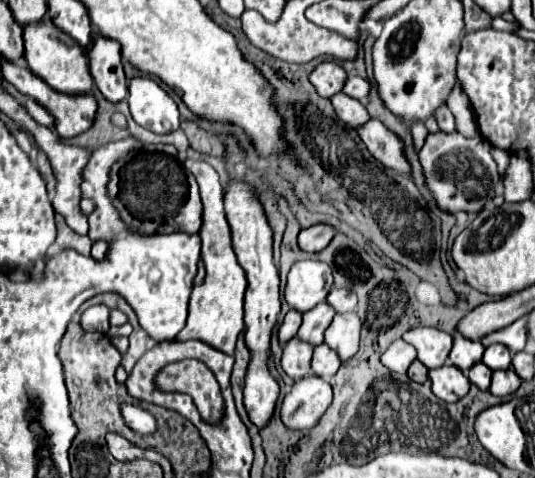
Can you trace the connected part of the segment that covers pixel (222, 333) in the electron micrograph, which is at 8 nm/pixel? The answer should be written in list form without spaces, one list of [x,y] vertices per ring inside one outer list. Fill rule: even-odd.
[[[196,160],[192,164],[192,174],[198,182],[198,192],[204,204],[204,216],[202,216],[202,264],[206,266],[206,280],[202,286],[196,286],[192,290],[190,308],[188,308],[188,322],[182,328],[182,332],[176,336],[176,340],[202,340],[226,354],[234,354],[236,340],[240,332],[244,330],[244,292],[248,286],[246,272],[238,264],[232,244],[230,244],[230,228],[226,224],[224,206],[222,206],[222,186],[218,180],[218,172],[204,160]]]

